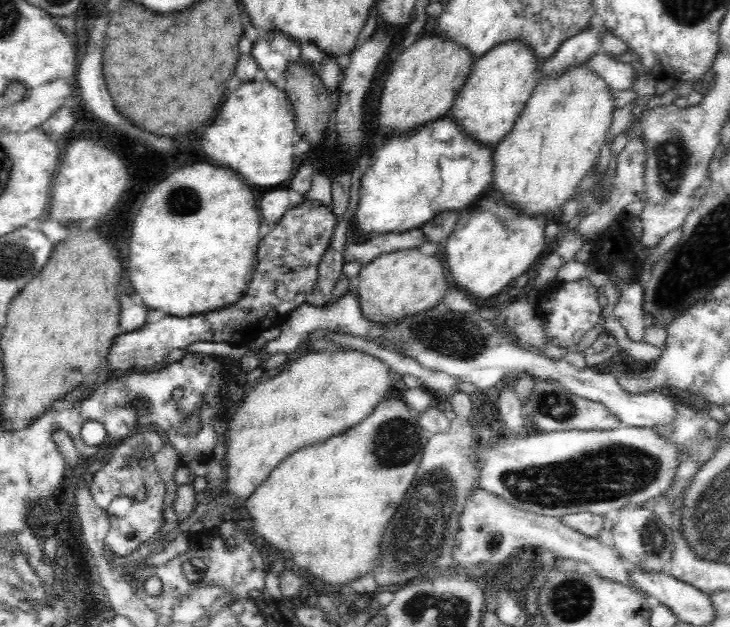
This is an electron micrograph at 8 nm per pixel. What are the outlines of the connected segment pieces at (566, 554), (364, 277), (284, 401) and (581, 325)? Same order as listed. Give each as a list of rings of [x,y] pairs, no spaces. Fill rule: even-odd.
[[[481,487],[472,490],[459,521],[453,560],[465,568],[467,574],[489,578],[500,565],[524,550],[542,550],[551,553],[556,559],[570,559],[578,566],[582,564],[592,569],[599,578],[640,592],[631,578],[628,563],[613,546],[604,544],[599,537],[585,536],[567,526],[562,517],[539,516],[518,510]]]
[[[403,248],[379,254],[367,262],[358,274],[359,285],[356,289],[364,317],[375,324],[386,324],[412,317],[424,312],[443,300],[448,290],[444,264],[436,255],[426,255],[418,248]]]
[[[335,347],[331,351],[324,348],[295,355],[295,360],[286,363],[277,373],[264,376],[251,386],[232,422],[226,426],[230,445],[223,457],[227,477],[222,490],[248,498],[283,458],[307,444],[336,436],[367,417],[380,400],[388,396],[391,379],[392,373],[384,361],[350,347]]]
[[[584,279],[574,282],[555,280],[538,291],[535,311],[538,319],[544,323],[543,333],[548,344],[558,348],[569,348],[580,343],[590,328],[599,323],[602,306],[598,302],[598,288]]]

